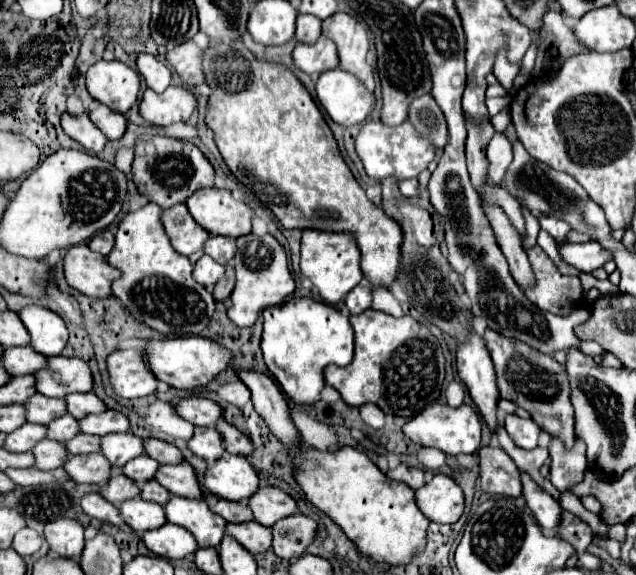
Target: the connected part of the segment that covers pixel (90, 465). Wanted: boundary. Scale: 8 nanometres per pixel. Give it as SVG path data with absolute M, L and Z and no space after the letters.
M98 452L98 454L80 454L70 456L64 464L64 470L70 474L74 482L80 484L106 484L110 478L110 462Z

